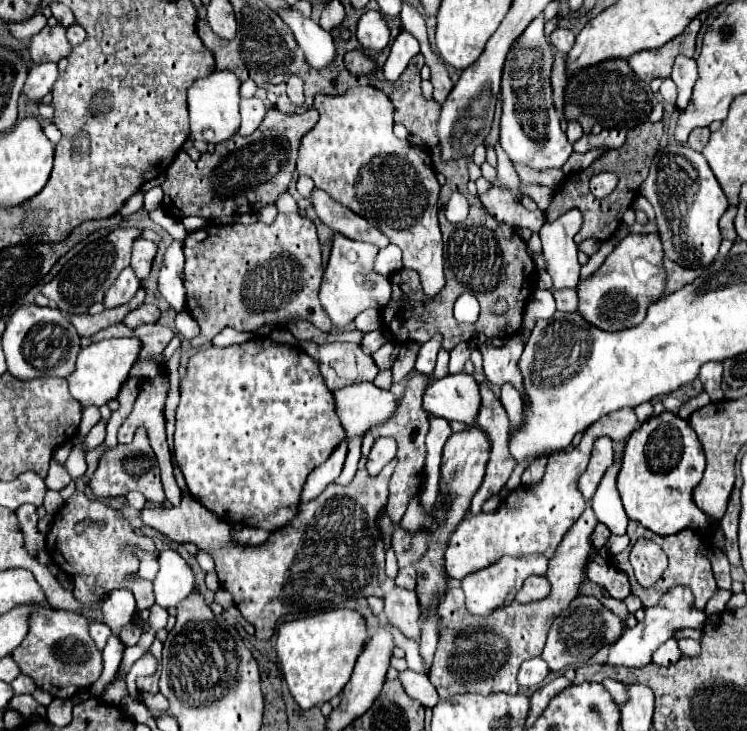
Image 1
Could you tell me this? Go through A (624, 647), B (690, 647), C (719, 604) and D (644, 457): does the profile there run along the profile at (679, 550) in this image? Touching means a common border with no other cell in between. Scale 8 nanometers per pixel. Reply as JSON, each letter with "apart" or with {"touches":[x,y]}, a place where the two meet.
{"A":{"touches":[669,589]},"B":"apart","C":{"touches":[709,599]},"D":{"touches":[666,535]}}

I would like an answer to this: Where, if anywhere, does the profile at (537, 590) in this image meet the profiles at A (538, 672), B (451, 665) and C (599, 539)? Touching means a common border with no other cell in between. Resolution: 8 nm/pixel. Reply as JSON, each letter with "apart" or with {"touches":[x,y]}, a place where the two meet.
{"A":"apart","B":{"touches":[539,599]},"C":"apart"}

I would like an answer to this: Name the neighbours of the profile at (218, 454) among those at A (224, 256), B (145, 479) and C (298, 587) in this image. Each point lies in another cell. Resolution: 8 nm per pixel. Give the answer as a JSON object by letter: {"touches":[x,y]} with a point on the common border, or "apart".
{"A":{"touches":[202,345]},"B":"apart","C":{"touches":[210,510]}}

